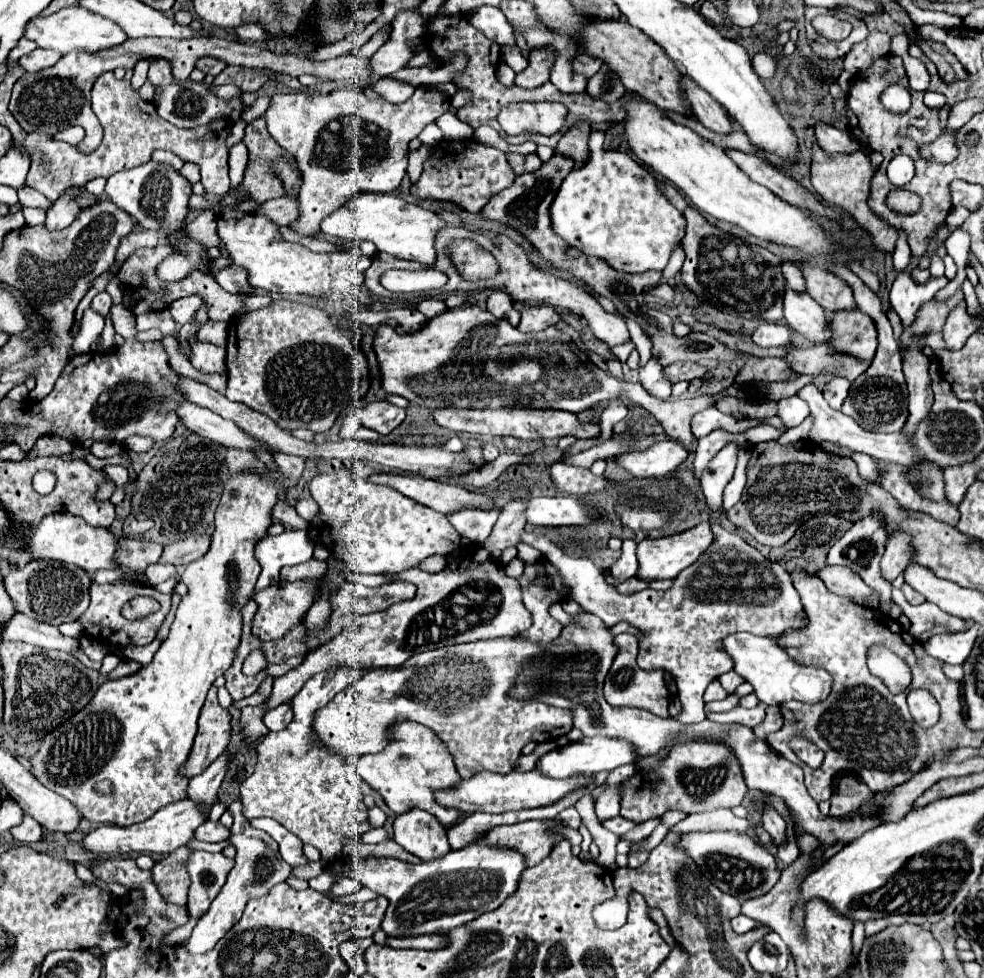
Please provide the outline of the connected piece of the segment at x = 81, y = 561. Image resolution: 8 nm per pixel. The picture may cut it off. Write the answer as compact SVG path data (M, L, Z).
M69 512L49 514L41 520L37 530L27 534L27 552L33 558L55 558L61 562L75 564L87 572L95 572L101 568L117 568L113 556L117 550L117 540L107 528L93 528L83 518L73 516Z

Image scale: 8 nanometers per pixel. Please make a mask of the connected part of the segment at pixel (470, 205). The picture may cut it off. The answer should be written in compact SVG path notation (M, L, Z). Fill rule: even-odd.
M473 138L469 140L441 140L439 146L433 148L431 160L423 164L423 174L419 182L411 186L411 196L419 200L439 200L451 202L457 208L477 214L497 192L509 188L515 182L513 168L509 166L505 152L485 146Z

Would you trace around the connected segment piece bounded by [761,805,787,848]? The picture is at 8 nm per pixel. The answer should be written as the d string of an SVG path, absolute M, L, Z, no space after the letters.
M767 806L767 812L761 816L763 820L763 828L769 834L771 834L771 840L773 840L773 846L775 848L781 848L781 844L785 842L785 821L784 819L776 812L772 806Z

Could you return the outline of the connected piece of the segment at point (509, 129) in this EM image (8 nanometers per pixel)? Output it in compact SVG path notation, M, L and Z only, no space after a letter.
M517 102L501 110L499 124L507 134L519 134L523 130L535 130L541 134L555 134L563 126L567 108L561 104L545 102Z

